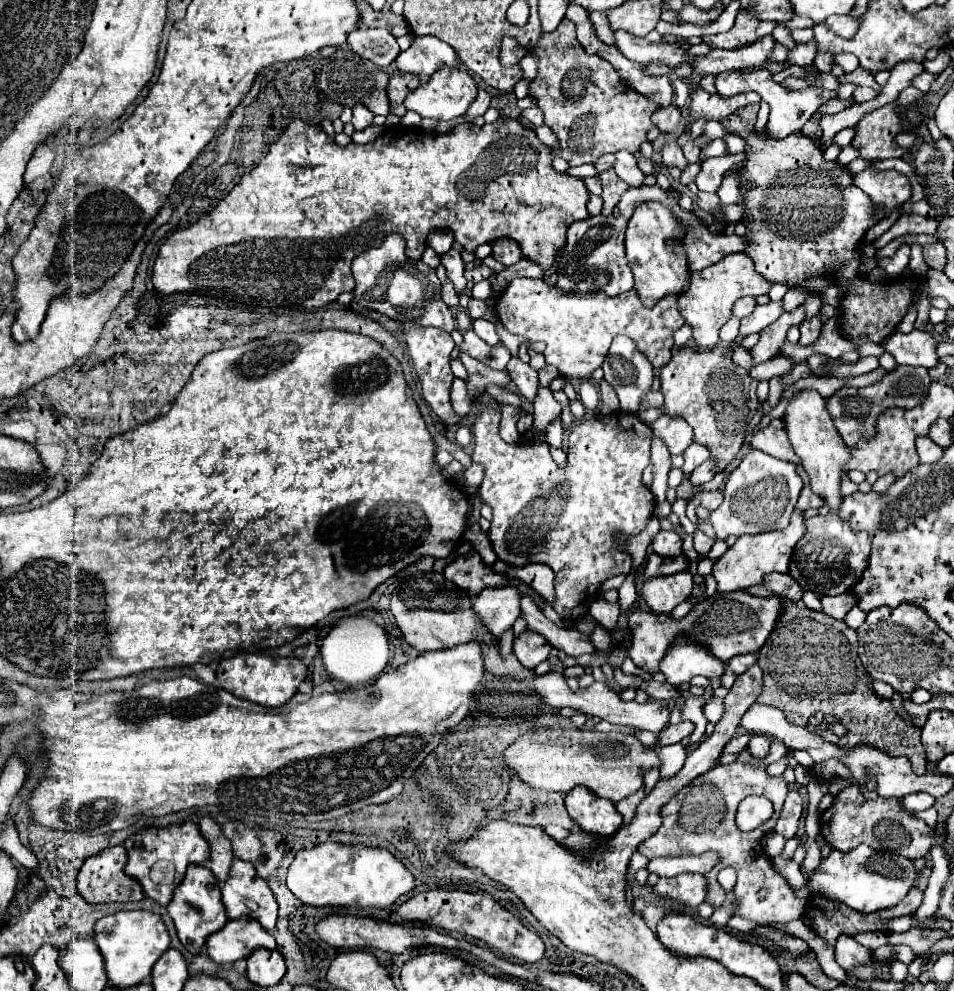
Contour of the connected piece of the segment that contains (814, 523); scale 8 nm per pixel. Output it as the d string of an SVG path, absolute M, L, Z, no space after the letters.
M834 512L826 516L818 514L806 520L806 534L794 550L788 574L804 590L836 596L848 592L854 584L860 582L862 572L868 566L868 556L870 556L870 536L866 532L852 532L850 522L842 520Z

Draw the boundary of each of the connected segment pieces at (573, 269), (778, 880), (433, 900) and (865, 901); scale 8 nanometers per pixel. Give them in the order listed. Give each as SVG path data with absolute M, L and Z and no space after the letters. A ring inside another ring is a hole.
M638 186L630 188L618 202L616 214L610 216L590 216L582 222L574 222L566 232L566 248L558 266L556 286L564 292L606 292L608 296L618 296L632 290L634 276L630 274L626 254L624 254L624 234L632 210L646 202L664 198L666 192L660 186Z
M754 758L754 762L736 760L730 764L716 766L714 770L708 770L706 774L694 778L688 786L684 786L684 790L678 792L678 796L674 796L662 808L662 826L658 828L658 832L652 838L644 840L638 850L648 858L704 854L708 850L714 850L722 856L722 862L710 874L706 874L706 878L708 878L706 902L708 904L712 904L714 908L722 906L726 892L718 884L716 874L720 872L720 868L732 866L738 872L738 880L734 886L734 892L738 898L738 902L736 902L738 916L744 916L744 918L760 922L760 924L790 922L790 920L796 920L802 916L802 906L806 906L806 902L798 900L792 894L792 890L788 888L788 882L772 868L772 864L762 848L762 838L770 830L774 830L774 822L780 816L784 798L788 794L788 782L782 776L770 776L766 772L766 766L756 764L756 762L764 762L764 758ZM752 794L770 798L770 802L774 804L774 814L770 820L766 820L756 830L742 832L742 830L738 830L738 826L734 822L736 808L746 796L752 796ZM762 888L766 890L766 898L758 900L758 892Z
M426 890L420 892L398 906L398 914L404 920L418 920L424 924L432 924L434 928L442 928L444 932L458 932L462 936L470 936L474 940L482 940L488 948L518 958L526 964L532 964L544 956L544 942L538 934L530 932L522 922L508 910L504 910L496 900L486 894L472 894L464 890Z
M858 846L846 854L832 850L826 860L820 862L818 870L810 878L810 890L826 898L846 902L856 912L870 914L894 908L912 886L916 886L918 870L912 860L906 860L898 854L876 852L868 846Z

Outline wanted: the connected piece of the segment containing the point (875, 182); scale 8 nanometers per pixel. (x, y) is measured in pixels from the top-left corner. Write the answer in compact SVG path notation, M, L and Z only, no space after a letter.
M866 168L864 172L856 174L854 180L858 188L862 188L880 208L886 210L886 214L912 196L910 180L896 170Z

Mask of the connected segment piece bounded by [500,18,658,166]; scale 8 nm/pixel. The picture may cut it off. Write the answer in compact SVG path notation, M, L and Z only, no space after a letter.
M564 18L554 32L544 32L530 50L520 46L514 38L502 38L500 64L514 66L526 54L534 54L538 58L538 74L528 86L528 96L532 96L542 108L544 124L558 138L558 144L552 148L556 156L564 158L568 166L580 166L592 164L598 156L608 152L640 150L640 144L646 140L646 132L654 126L652 114L658 106L622 84L610 62L596 54L586 54L576 38L574 22Z

